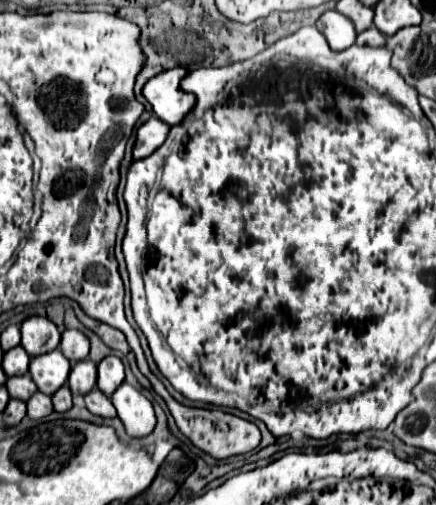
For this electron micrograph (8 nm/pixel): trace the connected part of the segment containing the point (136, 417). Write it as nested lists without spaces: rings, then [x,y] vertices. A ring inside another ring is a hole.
[[[120,384],[112,394],[112,404],[118,410],[118,418],[124,422],[130,436],[148,436],[156,426],[152,402],[130,384]]]

